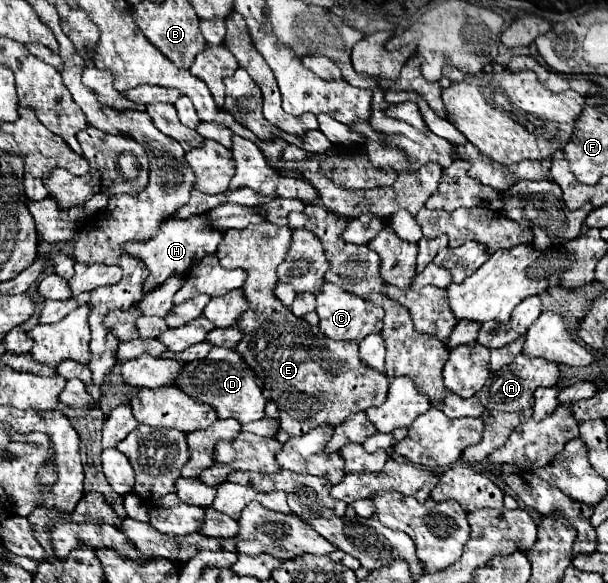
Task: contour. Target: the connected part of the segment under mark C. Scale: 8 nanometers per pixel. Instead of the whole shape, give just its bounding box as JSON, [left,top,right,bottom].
[317,283,383,341]

